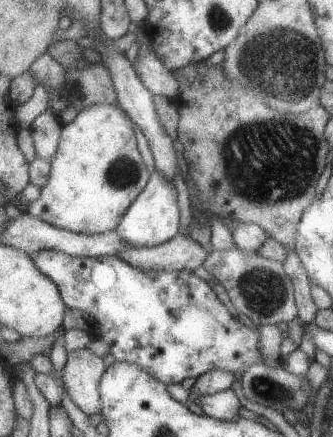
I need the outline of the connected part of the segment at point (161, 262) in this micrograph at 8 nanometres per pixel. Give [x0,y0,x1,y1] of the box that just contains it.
[118,234,208,272]

